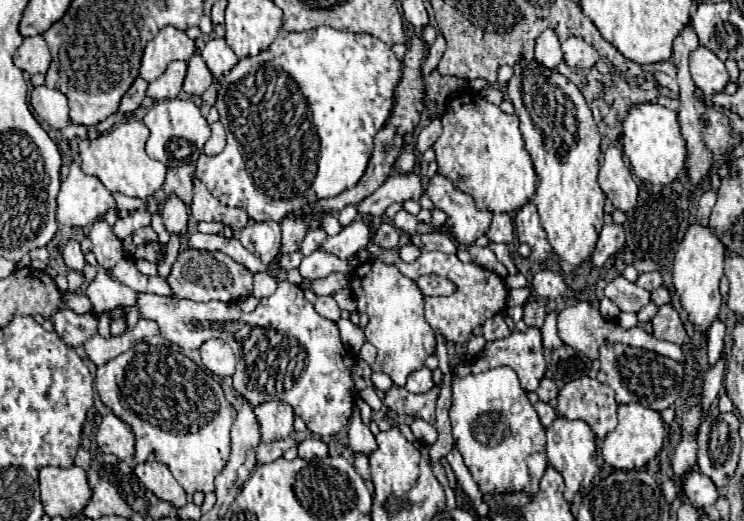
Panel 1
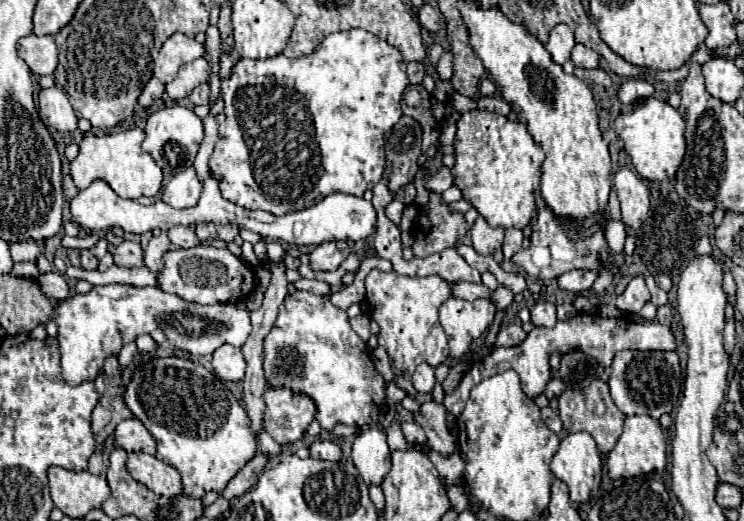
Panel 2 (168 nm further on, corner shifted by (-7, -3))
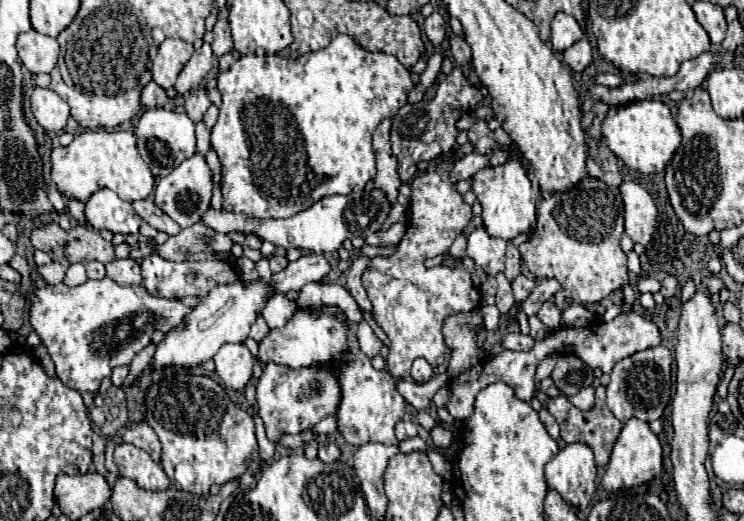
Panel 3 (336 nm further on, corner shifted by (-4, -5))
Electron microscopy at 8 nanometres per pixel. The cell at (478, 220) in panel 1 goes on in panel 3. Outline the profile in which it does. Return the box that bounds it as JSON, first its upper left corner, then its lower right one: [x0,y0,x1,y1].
[467,227,505,275]

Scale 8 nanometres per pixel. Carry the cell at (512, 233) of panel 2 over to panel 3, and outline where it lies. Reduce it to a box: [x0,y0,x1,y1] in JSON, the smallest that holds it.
[505,241,521,281]

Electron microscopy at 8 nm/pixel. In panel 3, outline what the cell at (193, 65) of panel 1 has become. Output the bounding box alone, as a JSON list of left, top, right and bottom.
[185,89,211,123]

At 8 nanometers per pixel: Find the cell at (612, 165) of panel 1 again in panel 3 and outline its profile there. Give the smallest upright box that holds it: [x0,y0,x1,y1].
[619,181,657,245]

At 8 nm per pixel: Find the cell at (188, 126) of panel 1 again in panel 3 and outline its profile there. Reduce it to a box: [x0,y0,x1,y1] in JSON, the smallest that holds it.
[135,107,195,177]

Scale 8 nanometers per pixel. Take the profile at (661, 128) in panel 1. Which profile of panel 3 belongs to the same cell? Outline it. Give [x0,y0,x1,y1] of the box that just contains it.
[603,99,681,175]

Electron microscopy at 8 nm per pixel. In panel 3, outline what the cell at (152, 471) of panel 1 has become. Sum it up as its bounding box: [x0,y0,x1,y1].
[113,443,171,491]

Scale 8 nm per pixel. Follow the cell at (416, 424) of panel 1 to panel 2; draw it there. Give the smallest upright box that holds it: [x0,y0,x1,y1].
[402,421,426,443]

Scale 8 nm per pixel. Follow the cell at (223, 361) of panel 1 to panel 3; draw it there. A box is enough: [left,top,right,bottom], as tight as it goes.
[215,345,253,391]

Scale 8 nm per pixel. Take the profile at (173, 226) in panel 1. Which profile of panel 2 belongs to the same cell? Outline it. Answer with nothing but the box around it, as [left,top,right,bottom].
[162,167,202,207]

